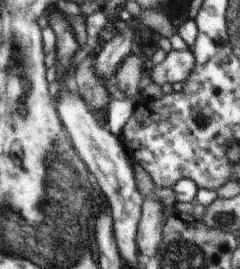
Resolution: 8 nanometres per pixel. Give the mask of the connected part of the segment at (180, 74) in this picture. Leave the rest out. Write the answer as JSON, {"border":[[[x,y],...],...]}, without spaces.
{"border":[[[190,48],[185,51],[170,50],[161,63],[148,65],[145,81],[162,86],[164,83],[181,83],[193,70],[195,61]]]}

